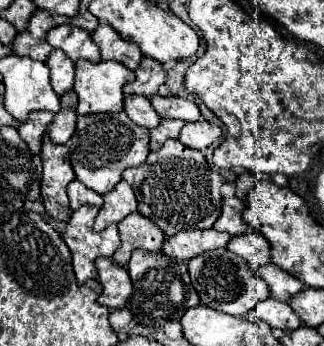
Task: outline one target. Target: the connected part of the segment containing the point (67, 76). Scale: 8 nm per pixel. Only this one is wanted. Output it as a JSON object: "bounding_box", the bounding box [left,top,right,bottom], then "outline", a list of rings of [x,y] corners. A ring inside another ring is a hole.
{"bounding_box":[46,50,74,96],"outline":[[[52,50],[52,54],[50,54],[46,64],[50,68],[52,88],[54,88],[54,92],[58,96],[62,96],[74,84],[74,62],[62,50]]]}

